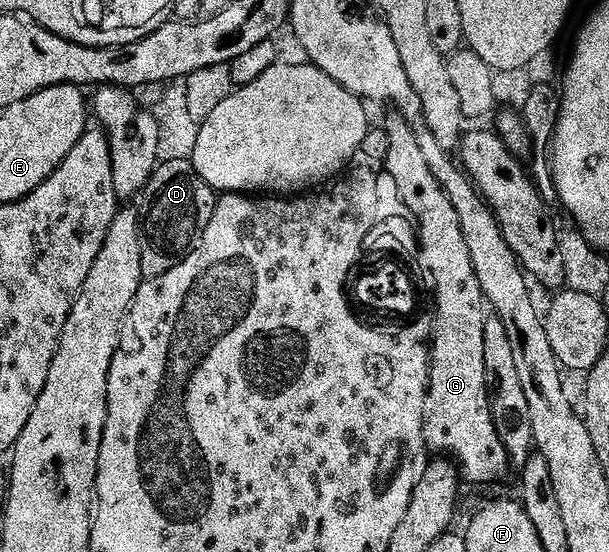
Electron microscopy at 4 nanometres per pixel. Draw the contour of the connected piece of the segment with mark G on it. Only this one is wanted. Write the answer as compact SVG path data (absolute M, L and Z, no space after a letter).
M390 113L390 116L386 119L386 123L384 123L384 130L388 133L388 157L384 164L384 170L390 174L390 179L394 182L394 187L398 190L398 195L402 198L403 205L407 207L405 210L408 212L409 218L416 224L416 238L422 270L432 280L432 334L428 344L430 348L430 388L426 390L426 404L424 405L424 410L426 411L426 445L431 452L439 451L442 454L439 456L449 457L453 460L460 472L461 478L465 482L467 479L470 483L494 483L497 479L505 477L506 470L511 470L512 464L510 454L506 451L504 441L494 424L494 409L486 382L486 370L484 369L484 325L488 318L488 304L480 289L480 281L474 272L472 257L468 253L468 245L464 242L464 233L460 229L460 217L456 217L456 209L452 209L452 201L436 181L432 169L428 169L428 161L424 161L424 153L420 153L420 145L414 140L414 131L410 127L410 123L406 119L403 119L401 115Z

